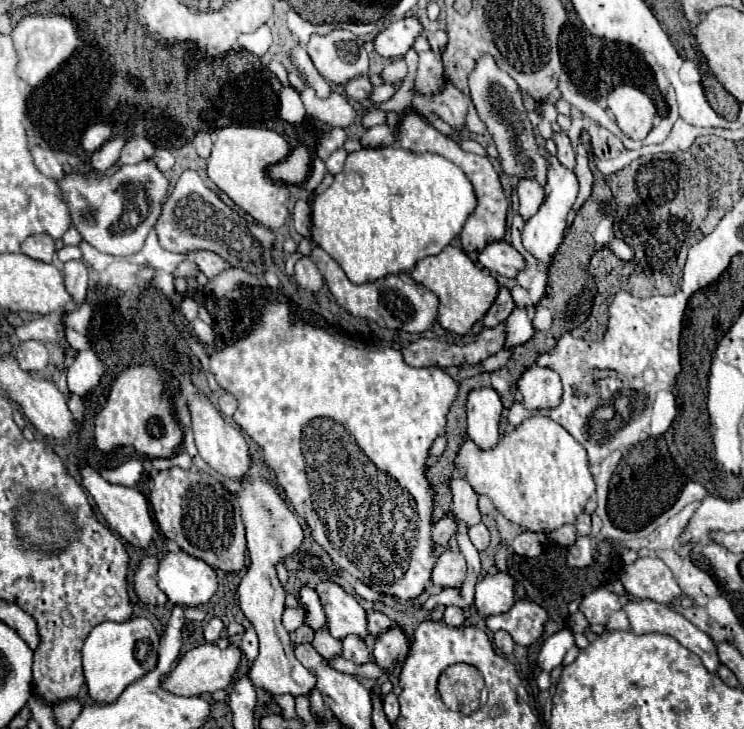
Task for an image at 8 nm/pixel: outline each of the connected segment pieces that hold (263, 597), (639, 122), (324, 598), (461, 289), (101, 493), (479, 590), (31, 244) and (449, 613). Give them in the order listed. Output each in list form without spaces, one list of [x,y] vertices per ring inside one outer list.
[[[252,476],[244,478],[236,498],[242,508],[242,520],[246,526],[246,540],[248,540],[250,560],[252,560],[246,576],[240,582],[238,596],[240,596],[242,612],[252,622],[260,638],[260,654],[250,666],[250,678],[258,690],[264,690],[272,696],[280,696],[280,694],[292,694],[294,698],[310,696],[310,692],[316,686],[316,674],[304,668],[296,660],[290,634],[280,622],[285,609],[286,592],[274,568],[282,558],[294,556],[298,552],[304,538],[302,526],[298,522],[298,516],[286,506],[286,502],[280,498],[276,488],[264,482],[262,478],[260,480],[254,480]]]
[[[618,86],[607,96],[596,99],[602,108],[612,110],[616,124],[628,138],[644,140],[648,136],[656,108],[644,92],[634,86]]]
[[[332,580],[318,582],[316,592],[326,612],[328,632],[336,640],[344,640],[344,636],[350,634],[360,636],[362,640],[368,636],[366,610],[358,604],[358,600],[352,594],[344,592],[344,588],[340,588]]]
[[[446,246],[440,254],[420,260],[410,276],[440,298],[438,322],[442,328],[456,334],[466,334],[476,320],[484,318],[500,288],[496,278],[492,278],[486,270],[476,268],[476,264],[456,246]]]
[[[84,466],[78,468],[80,474],[80,482],[82,486],[90,492],[90,496],[94,498],[98,510],[102,512],[102,516],[106,518],[106,522],[110,524],[112,530],[116,530],[126,542],[130,542],[136,548],[148,550],[154,544],[154,534],[156,534],[156,526],[154,520],[150,516],[150,508],[148,508],[148,500],[136,490],[136,488],[126,488],[126,486],[118,486],[118,484],[110,484],[106,482],[94,468]]]
[[[498,572],[486,576],[476,584],[476,610],[486,618],[494,614],[504,614],[514,604],[514,578],[510,574]]]
[[[36,234],[36,236],[30,236],[24,240],[22,244],[22,254],[30,256],[32,260],[40,260],[40,262],[46,262],[50,264],[52,258],[54,258],[54,240],[48,236],[48,234]]]
[[[448,606],[446,612],[444,612],[444,622],[446,622],[448,626],[462,626],[462,624],[464,624],[464,614],[462,614],[462,610],[456,608],[456,606]]]

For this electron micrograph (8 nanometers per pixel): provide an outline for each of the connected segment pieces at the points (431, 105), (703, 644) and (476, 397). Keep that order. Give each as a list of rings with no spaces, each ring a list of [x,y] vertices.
[[[444,82],[442,92],[434,98],[416,96],[412,102],[412,108],[426,116],[426,112],[436,112],[444,122],[448,122],[454,128],[462,128],[466,112],[470,106],[470,96],[460,92],[452,82]]]
[[[630,600],[622,610],[626,612],[634,634],[648,634],[648,632],[670,634],[670,636],[674,636],[684,648],[688,648],[690,652],[698,654],[700,660],[702,660],[702,664],[704,664],[710,672],[716,672],[716,668],[720,666],[718,654],[716,654],[716,644],[712,642],[712,638],[710,638],[708,634],[704,634],[700,628],[696,628],[696,626],[694,626],[690,620],[686,620],[682,614],[670,610],[668,606],[658,604],[658,602],[654,602],[654,600]]]
[[[470,390],[466,402],[468,436],[480,448],[492,448],[498,442],[498,422],[502,408],[500,396],[494,390]]]

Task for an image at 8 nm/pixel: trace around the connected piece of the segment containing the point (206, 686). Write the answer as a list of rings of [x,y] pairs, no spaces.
[[[200,644],[192,650],[188,650],[178,666],[162,678],[162,688],[176,694],[176,696],[200,696],[200,694],[212,694],[220,688],[226,688],[228,684],[232,684],[236,672],[238,672],[238,666],[240,666],[240,648],[230,644],[226,650],[220,650],[216,644]]]

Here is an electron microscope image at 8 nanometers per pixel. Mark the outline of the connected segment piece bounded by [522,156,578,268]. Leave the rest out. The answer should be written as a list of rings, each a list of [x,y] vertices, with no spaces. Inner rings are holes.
[[[548,156],[548,158],[550,158],[550,170],[548,170],[548,182],[546,182],[546,188],[544,188],[544,202],[542,202],[538,214],[534,214],[522,230],[522,244],[536,258],[538,268],[548,266],[552,254],[562,244],[564,234],[566,234],[566,214],[572,208],[572,204],[576,200],[576,194],[578,194],[578,180],[576,180],[574,172],[564,168],[556,160],[556,156]]]

